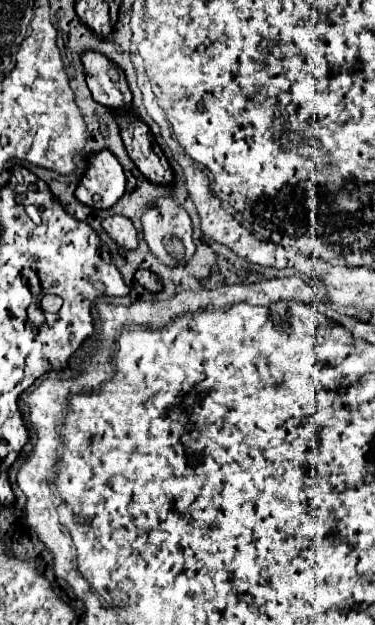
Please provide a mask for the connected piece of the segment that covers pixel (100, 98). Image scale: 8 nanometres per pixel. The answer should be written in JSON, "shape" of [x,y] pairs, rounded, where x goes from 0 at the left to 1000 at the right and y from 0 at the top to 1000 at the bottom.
{"shape":[[[232,83],[232,90],[221,90],[221,102],[248,157],[301,179],[355,182],[355,154],[328,112],[264,83]]]}

